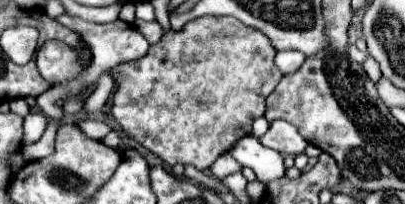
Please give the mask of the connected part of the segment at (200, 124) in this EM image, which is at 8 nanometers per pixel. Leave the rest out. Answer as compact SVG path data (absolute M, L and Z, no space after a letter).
M204 16L190 20L182 30L164 32L162 40L152 44L146 56L118 64L118 68L112 70L118 78L110 114L122 132L154 152L166 166L192 164L204 172L220 154L228 152L236 140L248 136L254 118L264 114L268 94L284 76L274 64L274 56L276 50L270 40L240 20L230 16Z

